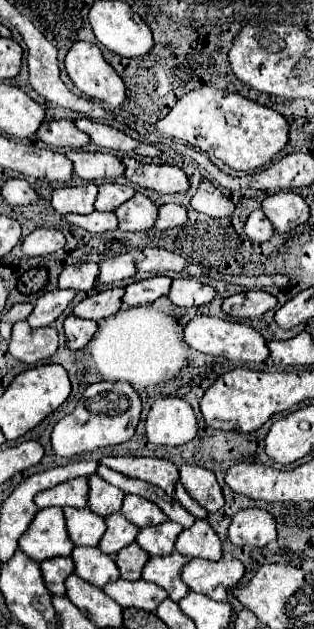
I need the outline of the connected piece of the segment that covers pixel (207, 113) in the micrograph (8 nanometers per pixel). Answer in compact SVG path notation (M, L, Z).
M199 87L181 97L171 113L157 123L157 129L201 149L203 153L215 155L235 171L249 171L267 165L289 141L289 125L283 115L237 93L215 87Z

